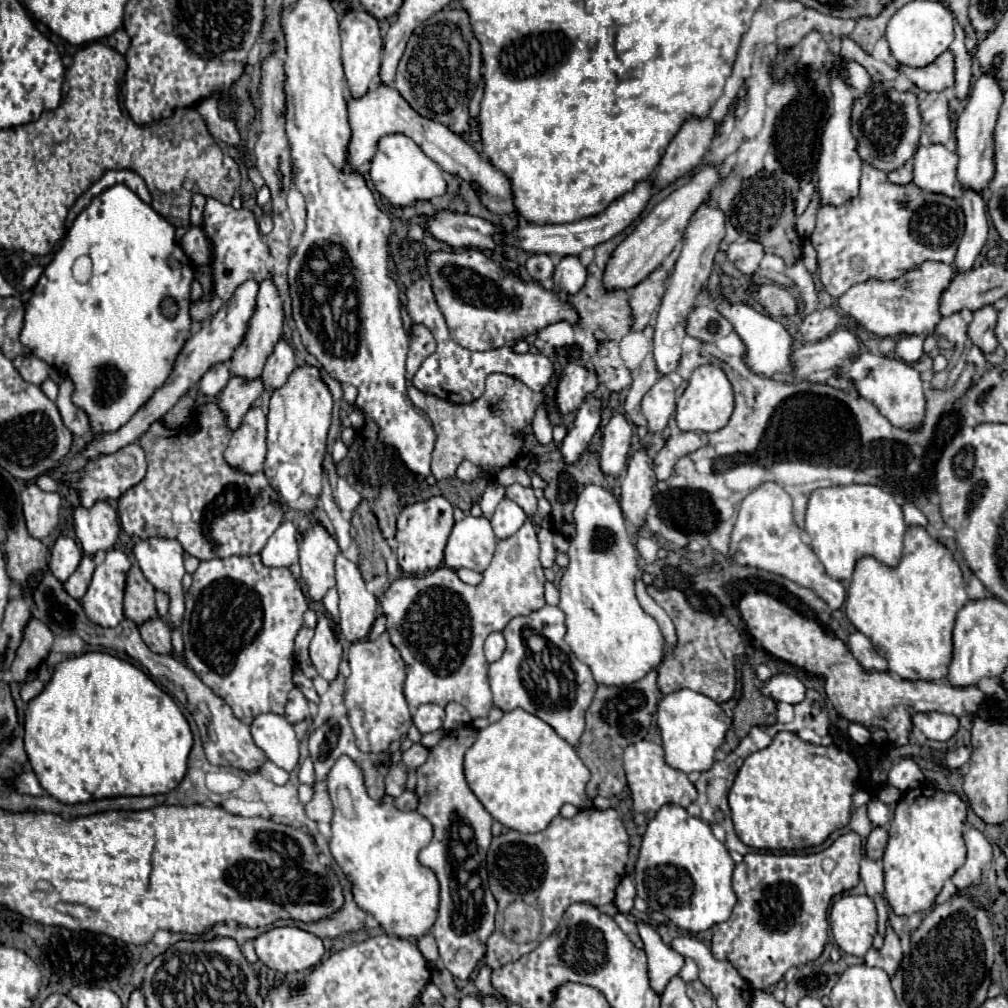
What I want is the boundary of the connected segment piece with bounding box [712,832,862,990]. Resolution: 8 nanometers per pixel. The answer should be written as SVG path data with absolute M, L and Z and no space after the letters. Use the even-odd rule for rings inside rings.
M856 832L840 836L830 848L816 854L746 854L734 868L732 886L738 902L732 916L712 926L712 954L728 960L756 990L768 990L778 984L792 966L814 962L828 942L830 902L836 894L852 890L858 884L860 858L862 842ZM824 858L836 862L830 874L822 870Z

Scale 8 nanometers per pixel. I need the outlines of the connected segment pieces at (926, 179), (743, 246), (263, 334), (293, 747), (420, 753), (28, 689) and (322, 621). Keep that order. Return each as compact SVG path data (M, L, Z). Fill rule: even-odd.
M942 144L918 148L914 154L914 184L926 192L944 194L950 198L962 196L962 186L956 180L958 156Z
M746 240L746 242L732 242L726 250L728 260L742 272L742 274L754 274L758 270L758 262L764 256L762 244L756 240Z
M266 278L260 282L258 288L258 304L254 308L254 316L250 318L250 328L246 328L246 340L242 340L238 352L234 352L232 356L232 374L244 376L248 380L258 378L262 374L262 368L270 352L274 350L274 344L282 336L282 318L284 314L282 314L282 300L278 296L278 288L270 278Z
M260 714L252 722L252 738L258 748L264 750L268 760L276 766L292 772L298 764L298 740L292 724L278 714Z
M414 744L410 750L406 750L402 754L402 760L404 760L404 764L408 768L414 770L414 768L418 768L418 766L422 766L426 762L426 756L428 756L428 750L416 750L416 744Z
M30 680L30 682L26 682L26 684L22 686L22 700L24 700L24 702L32 700L34 696L38 696L38 694L42 692L42 688L44 688L44 682L40 682L40 680Z
M328 614L318 618L318 624L314 628L314 638L310 642L310 660L324 680L332 682L336 678L338 664L342 660L342 644L332 630L332 620Z

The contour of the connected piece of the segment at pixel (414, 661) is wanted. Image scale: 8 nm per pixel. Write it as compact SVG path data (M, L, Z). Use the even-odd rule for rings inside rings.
M510 484L506 488L506 498L514 500L528 516L526 524L506 540L498 540L494 558L490 566L484 570L484 578L480 584L470 586L464 584L450 568L440 566L434 572L428 572L424 576L402 576L390 584L386 590L380 606L386 616L386 630L390 632L392 644L400 650L404 662L406 662L406 682L404 682L404 694L410 704L410 708L418 708L420 704L438 704L446 706L448 702L458 702L464 708L471 708L472 719L480 716L488 716L492 702L492 692L488 684L488 662L484 658L482 644L486 636L494 630L502 630L508 620L520 614L530 614L532 610L542 608L544 602L544 568L538 560L538 540L536 540L536 526L530 520L536 512L536 496L532 488L524 488L520 484Z

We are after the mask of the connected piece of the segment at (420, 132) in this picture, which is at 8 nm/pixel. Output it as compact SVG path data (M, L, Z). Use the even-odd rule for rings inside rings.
M378 84L366 96L352 98L352 102L348 102L348 112L350 112L350 128L352 128L352 140L350 140L350 146L348 146L348 154L350 154L348 162L350 162L352 170L360 168L364 162L374 158L374 152L378 148L378 140L382 136L400 132L400 134L410 136L426 152L428 158L432 158L436 164L440 164L442 170L446 170L450 174L456 174L462 180L470 182L474 186L476 194L480 196L482 204L490 212L514 216L508 178L500 170L496 170L490 162L482 160L480 154L466 140L462 140L458 134L448 130L444 124L422 118L418 112L414 112L410 108L410 104L392 86Z

